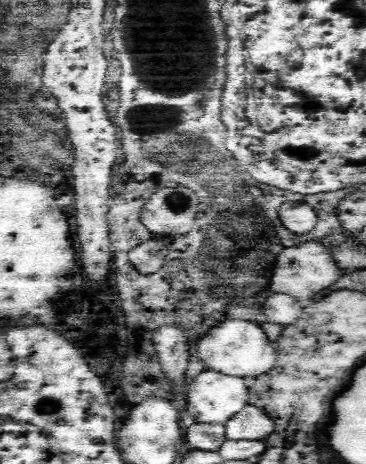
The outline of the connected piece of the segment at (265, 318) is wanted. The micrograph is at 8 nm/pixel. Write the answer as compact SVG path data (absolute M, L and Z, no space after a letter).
M272 294L262 310L258 312L258 322L274 322L274 324L292 324L300 318L302 306L288 294Z

